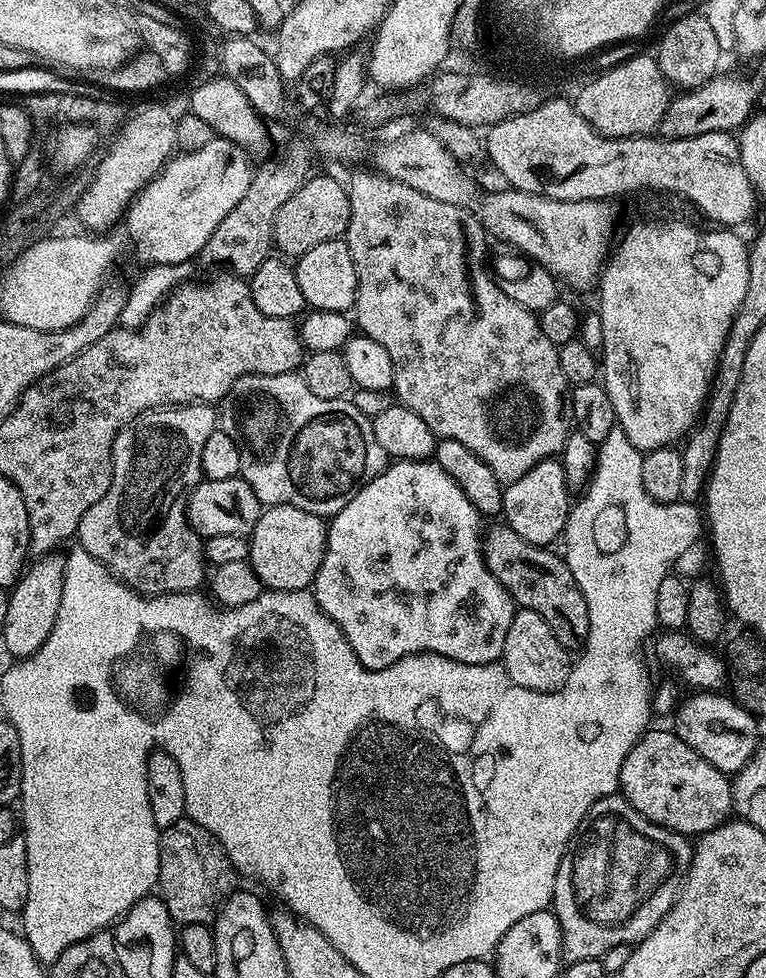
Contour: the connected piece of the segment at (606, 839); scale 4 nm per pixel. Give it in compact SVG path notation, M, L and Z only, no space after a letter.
M623 794L607 796L594 802L572 836L554 882L550 908L555 912L562 930L564 960L599 960L606 950L614 946L635 946L645 940L656 929L658 922L666 918L680 895L684 878L692 864L693 851L689 837L650 822L638 814L634 806L630 806Z

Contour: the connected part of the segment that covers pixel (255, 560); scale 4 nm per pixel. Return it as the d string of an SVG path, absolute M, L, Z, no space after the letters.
M273 504L261 511L252 535L247 537L247 561L252 565L254 574L258 574L258 578L264 583L265 589L273 592L304 592L315 585L316 575L322 566L327 537L328 525L325 517L315 516L306 510L298 510L298 506Z

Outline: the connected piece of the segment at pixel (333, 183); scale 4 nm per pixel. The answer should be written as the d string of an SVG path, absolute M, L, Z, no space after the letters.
M309 175L302 187L282 205L282 210L274 218L272 238L275 247L285 257L299 258L306 250L314 250L322 242L330 242L343 237L350 226L350 198L348 189L343 183L339 184L332 176Z

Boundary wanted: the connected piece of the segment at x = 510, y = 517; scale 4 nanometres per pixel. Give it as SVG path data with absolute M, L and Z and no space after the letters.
M559 459L543 460L538 462L522 478L511 481L504 488L504 506L502 509L503 523L518 538L526 538L526 542L541 546L552 546L563 537L564 527L568 521L570 511L570 489L566 482L564 468Z

